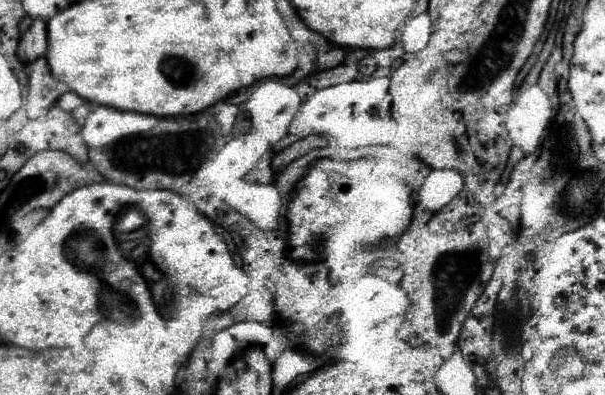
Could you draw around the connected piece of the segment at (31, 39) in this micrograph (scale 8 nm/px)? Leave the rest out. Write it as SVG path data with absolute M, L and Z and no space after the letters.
M34 21L30 29L22 35L20 45L18 45L18 57L24 63L32 63L38 57L44 57L48 49L46 41L46 23L44 21Z

